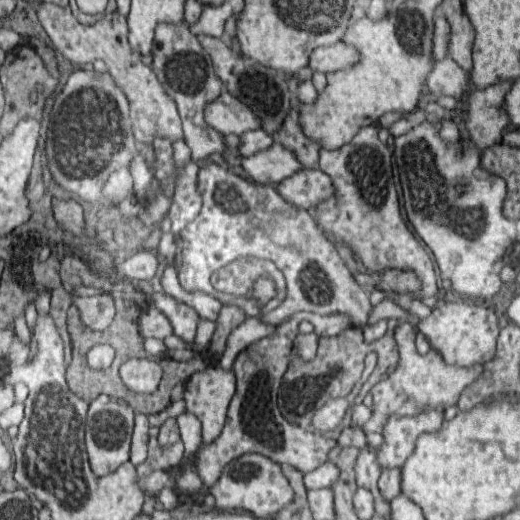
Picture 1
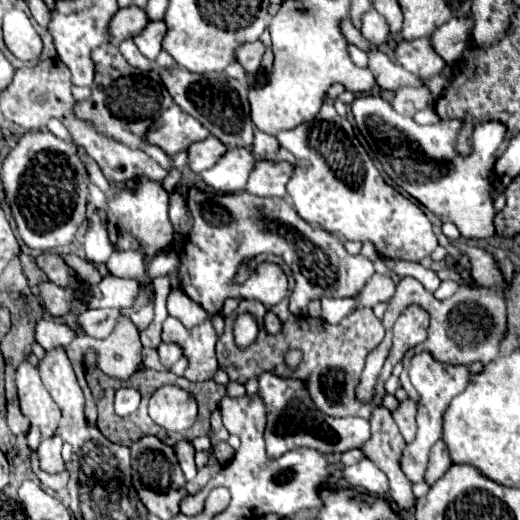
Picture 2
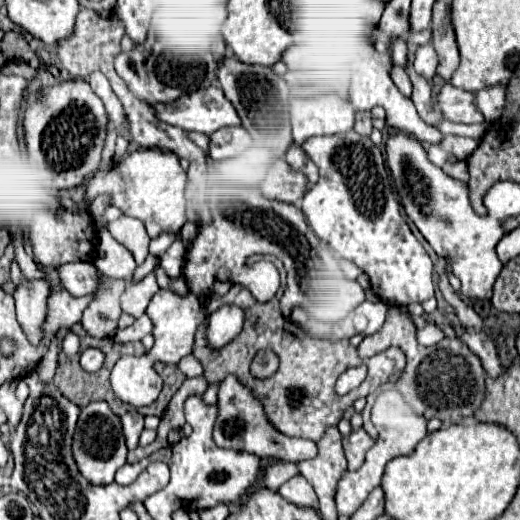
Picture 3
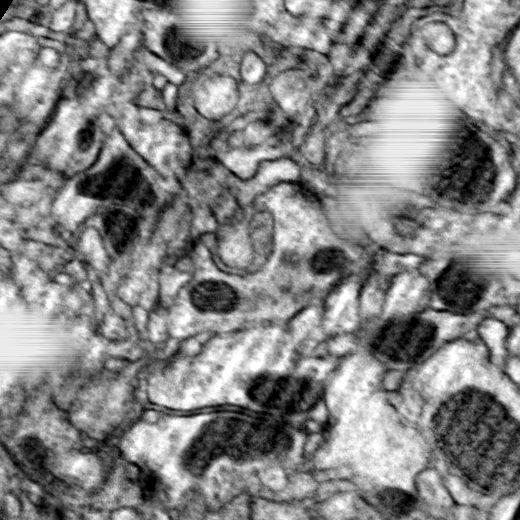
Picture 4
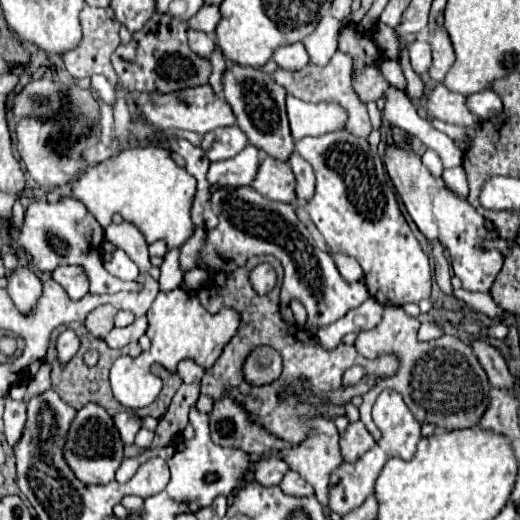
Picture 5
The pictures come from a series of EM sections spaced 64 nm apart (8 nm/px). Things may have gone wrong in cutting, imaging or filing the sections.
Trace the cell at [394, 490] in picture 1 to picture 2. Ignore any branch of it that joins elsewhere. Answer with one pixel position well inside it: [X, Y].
[440, 460]

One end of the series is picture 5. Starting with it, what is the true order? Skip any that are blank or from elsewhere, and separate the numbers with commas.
5, 3, 2, 4, 1

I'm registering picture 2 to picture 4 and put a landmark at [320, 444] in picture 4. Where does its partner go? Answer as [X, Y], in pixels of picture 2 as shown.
[350, 89]

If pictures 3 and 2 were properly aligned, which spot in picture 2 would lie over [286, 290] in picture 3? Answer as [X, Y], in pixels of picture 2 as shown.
[293, 282]

